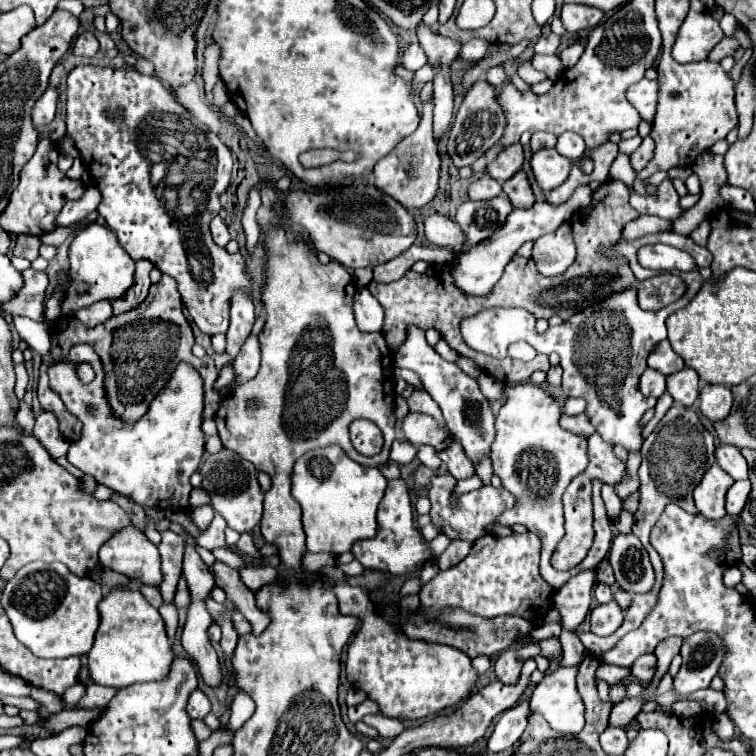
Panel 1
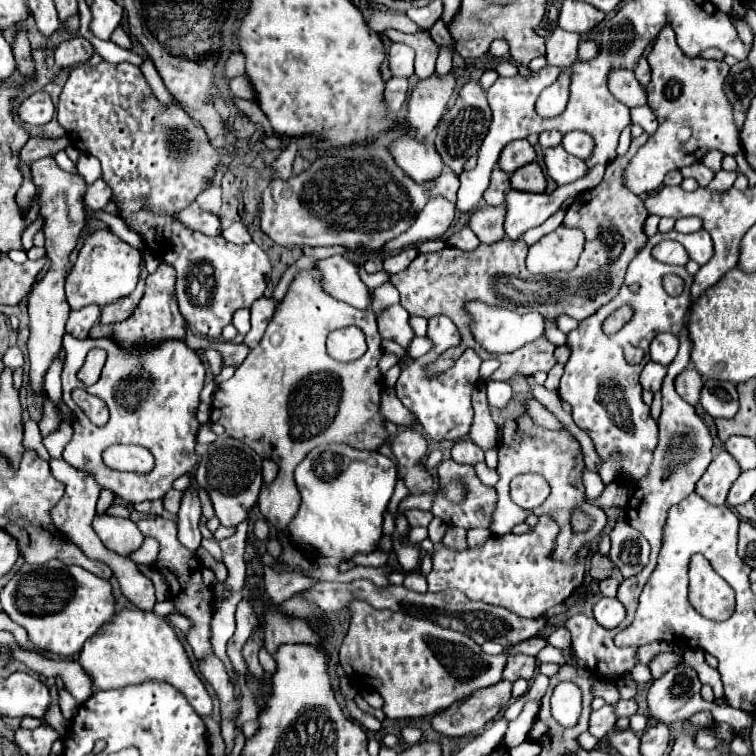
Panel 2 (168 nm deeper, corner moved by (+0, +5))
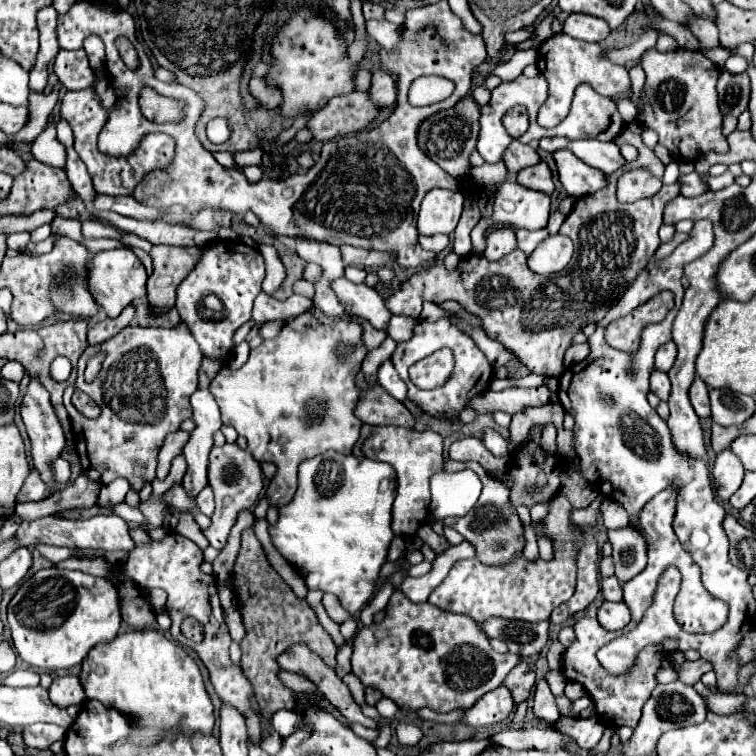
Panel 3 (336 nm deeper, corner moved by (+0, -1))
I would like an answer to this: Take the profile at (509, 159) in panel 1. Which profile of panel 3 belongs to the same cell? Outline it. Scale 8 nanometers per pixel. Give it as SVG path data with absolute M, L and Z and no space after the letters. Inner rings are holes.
M513 140L513 142L509 144L509 148L505 150L505 154L503 154L503 162L505 162L509 174L513 176L513 174L517 174L519 170L537 164L537 162L539 162L539 154L537 154L531 146L525 146L525 144L521 144L519 140Z

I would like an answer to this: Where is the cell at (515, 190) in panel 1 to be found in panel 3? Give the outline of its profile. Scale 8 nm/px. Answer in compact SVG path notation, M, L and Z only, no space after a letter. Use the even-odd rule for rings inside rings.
M539 162L535 166L529 166L529 168L521 170L515 180L517 180L517 184L521 184L525 188L539 190L539 192L545 192L545 194L551 194L553 188L555 188L553 180L551 180L551 172L549 172L545 162Z

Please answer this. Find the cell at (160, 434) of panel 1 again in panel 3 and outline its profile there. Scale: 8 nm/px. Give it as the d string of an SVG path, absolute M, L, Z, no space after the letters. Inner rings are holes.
M185 324L175 330L133 330L127 326L103 344L87 346L77 364L75 384L65 388L63 404L69 412L73 434L77 434L75 448L81 458L81 470L89 480L109 484L115 478L125 478L129 480L131 490L141 492L145 484L151 484L157 478L157 454L167 434L181 430L181 422L191 418L189 396L197 390L201 358L201 348L195 344ZM99 350L107 352L103 370L91 384L87 384L83 382L85 364ZM75 388L83 390L101 406L99 420L87 420L73 408L71 394ZM127 408L133 408L133 412L127 412Z

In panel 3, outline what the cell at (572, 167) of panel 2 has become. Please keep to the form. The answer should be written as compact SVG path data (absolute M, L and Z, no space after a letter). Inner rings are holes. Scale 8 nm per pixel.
M557 150L553 152L553 158L559 170L559 180L567 190L567 194L581 198L605 186L605 174L601 174L601 170L597 168L587 166L569 150Z

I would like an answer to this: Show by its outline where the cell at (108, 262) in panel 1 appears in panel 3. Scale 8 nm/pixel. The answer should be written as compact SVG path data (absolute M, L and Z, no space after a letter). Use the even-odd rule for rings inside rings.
M129 248L97 252L87 264L87 288L93 296L93 300L107 312L109 318L119 316L127 304L135 302L137 298L143 298L145 282L147 282L145 268L143 268L141 260Z

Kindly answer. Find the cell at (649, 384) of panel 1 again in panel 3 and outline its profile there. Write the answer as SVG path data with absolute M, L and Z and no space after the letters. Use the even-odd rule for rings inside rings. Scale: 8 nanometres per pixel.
M653 370L649 378L649 390L655 396L659 396L659 400L667 400L669 398L669 376L665 372Z

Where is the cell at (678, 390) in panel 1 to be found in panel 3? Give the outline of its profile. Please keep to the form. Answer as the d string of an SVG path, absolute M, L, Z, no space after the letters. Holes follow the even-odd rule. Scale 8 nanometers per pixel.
M695 378L691 388L689 388L689 400L693 410L697 412L699 418L707 418L709 416L709 388L701 378Z

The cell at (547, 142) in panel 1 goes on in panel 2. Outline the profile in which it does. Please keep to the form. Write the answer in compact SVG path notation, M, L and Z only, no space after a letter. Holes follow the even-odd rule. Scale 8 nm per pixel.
M541 132L539 134L539 144L541 148L551 148L551 146L559 146L563 140L561 132Z

